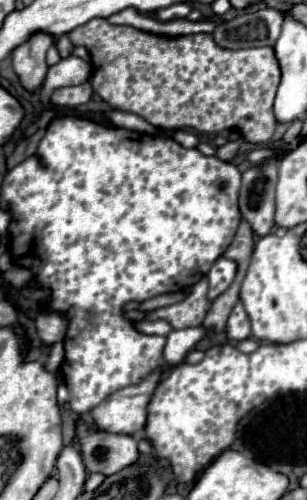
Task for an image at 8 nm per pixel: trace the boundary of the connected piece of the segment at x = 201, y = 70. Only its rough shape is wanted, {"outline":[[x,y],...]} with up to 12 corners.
{"outline":[[93,19],[93,91],[157,129],[275,133],[271,47]]}

